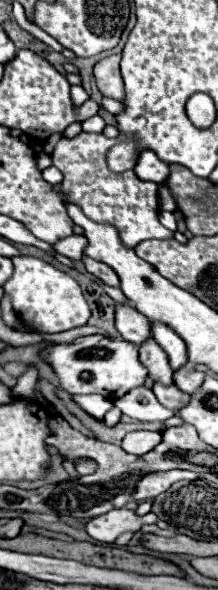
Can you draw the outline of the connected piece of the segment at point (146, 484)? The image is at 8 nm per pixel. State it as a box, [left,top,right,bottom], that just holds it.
[132,470,196,502]

